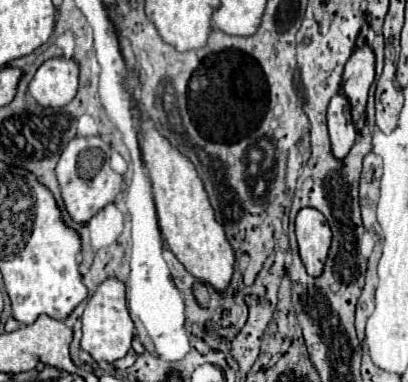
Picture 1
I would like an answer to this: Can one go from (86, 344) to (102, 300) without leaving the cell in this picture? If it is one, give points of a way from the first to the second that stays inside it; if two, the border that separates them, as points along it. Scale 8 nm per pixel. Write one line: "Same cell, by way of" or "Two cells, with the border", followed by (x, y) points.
Same cell, by way of (92, 313)

